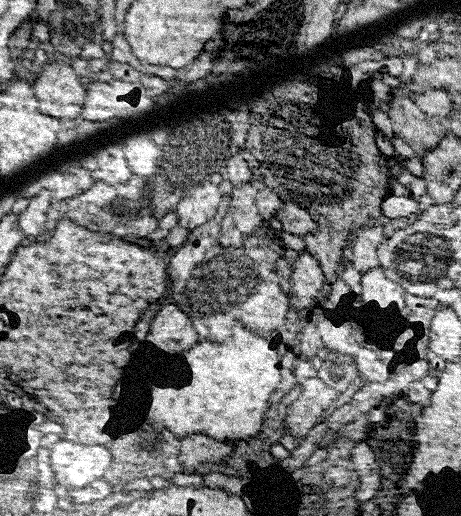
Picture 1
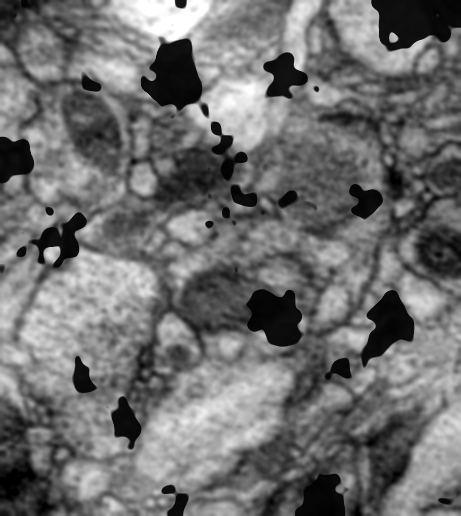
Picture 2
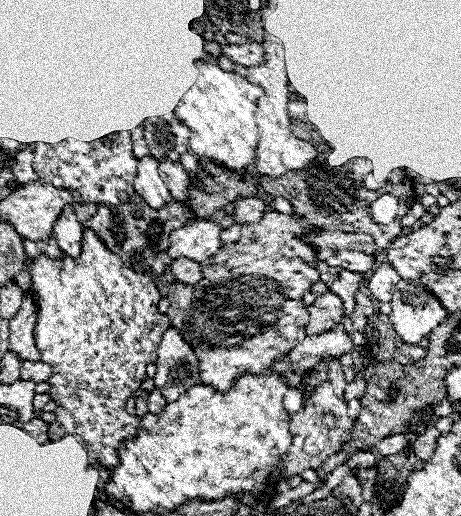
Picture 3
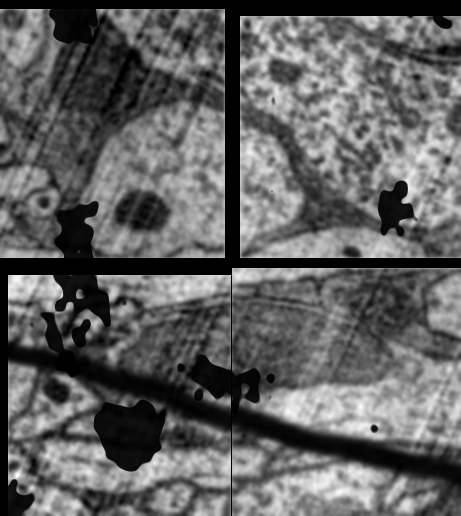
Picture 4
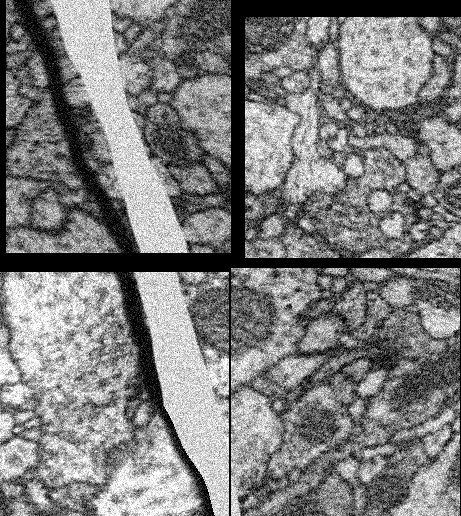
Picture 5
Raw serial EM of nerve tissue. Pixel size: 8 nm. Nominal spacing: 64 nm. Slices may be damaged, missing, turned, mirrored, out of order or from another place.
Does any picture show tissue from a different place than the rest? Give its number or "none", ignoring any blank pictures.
4

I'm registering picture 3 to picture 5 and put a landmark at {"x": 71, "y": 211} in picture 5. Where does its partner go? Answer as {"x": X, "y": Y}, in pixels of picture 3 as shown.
{"x": 85, "y": 231}

